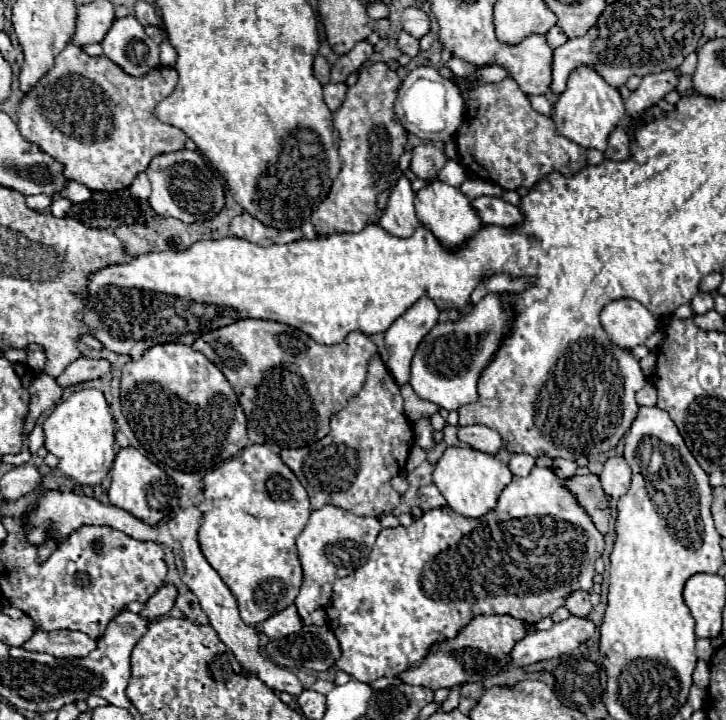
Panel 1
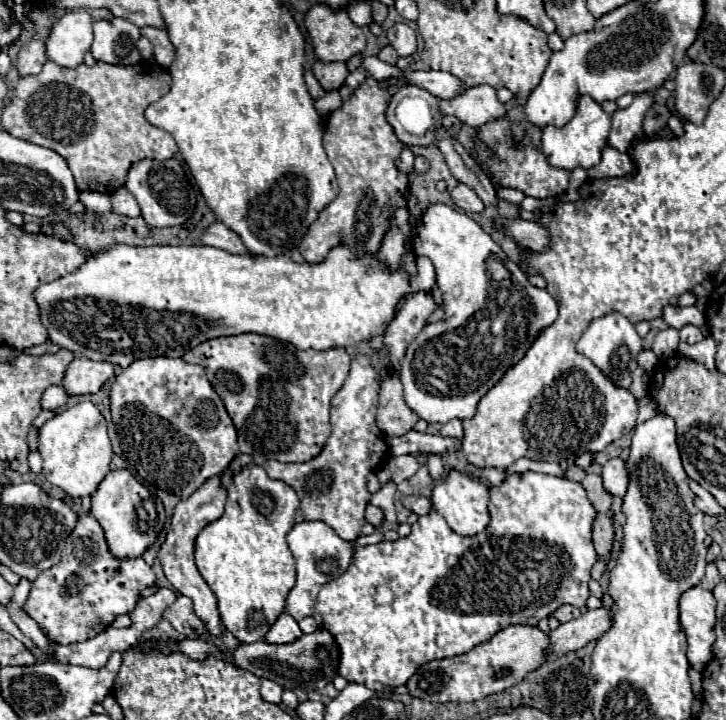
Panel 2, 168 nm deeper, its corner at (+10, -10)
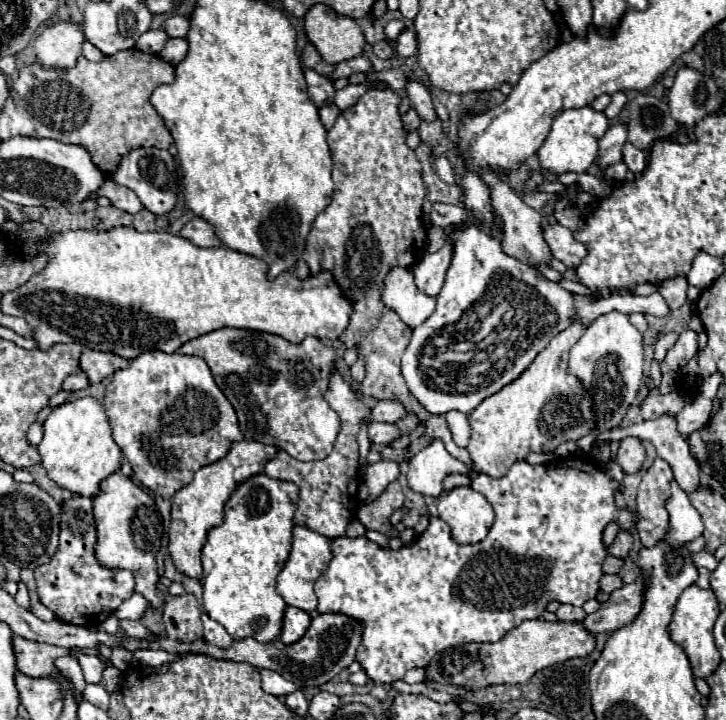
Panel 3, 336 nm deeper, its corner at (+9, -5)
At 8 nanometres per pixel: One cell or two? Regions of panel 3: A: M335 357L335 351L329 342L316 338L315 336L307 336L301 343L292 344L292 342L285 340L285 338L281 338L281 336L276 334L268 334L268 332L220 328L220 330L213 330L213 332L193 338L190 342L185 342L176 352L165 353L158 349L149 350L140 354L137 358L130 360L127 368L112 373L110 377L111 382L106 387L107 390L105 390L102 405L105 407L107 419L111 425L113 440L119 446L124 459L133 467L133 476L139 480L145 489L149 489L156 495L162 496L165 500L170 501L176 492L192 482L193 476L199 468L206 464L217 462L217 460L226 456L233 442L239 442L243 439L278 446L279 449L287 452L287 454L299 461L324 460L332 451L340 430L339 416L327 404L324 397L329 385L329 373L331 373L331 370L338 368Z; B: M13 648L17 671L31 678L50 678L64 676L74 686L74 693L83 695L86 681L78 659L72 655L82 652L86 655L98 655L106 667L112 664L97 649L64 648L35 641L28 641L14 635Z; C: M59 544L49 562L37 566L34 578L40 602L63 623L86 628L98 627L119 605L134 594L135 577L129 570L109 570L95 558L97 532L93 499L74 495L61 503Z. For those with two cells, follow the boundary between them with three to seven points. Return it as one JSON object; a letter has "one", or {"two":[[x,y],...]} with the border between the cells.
{"A":{"two":[[176,352],[199,355],[204,359],[214,382],[234,409],[244,438]]},"B":{"two":[[71,655],[63,654],[54,661],[54,666],[61,675]]},"C":"one"}

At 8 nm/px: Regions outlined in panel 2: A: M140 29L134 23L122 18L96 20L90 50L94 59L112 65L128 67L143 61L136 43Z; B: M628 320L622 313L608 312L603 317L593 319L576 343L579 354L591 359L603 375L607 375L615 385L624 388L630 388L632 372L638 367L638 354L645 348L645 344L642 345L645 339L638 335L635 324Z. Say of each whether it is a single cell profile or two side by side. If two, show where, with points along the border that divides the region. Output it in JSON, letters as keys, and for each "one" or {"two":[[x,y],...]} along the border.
{"A":"one","B":"one"}

